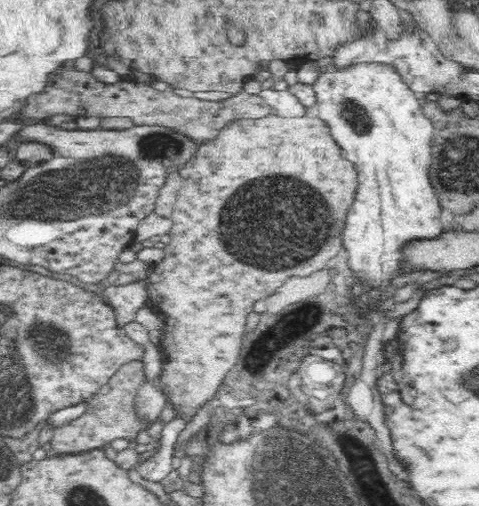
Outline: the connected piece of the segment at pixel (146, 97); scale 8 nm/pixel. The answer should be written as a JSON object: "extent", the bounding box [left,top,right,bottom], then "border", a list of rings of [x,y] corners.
{"extent":[19,62,273,144],"border":[[[66,62],[47,74],[47,83],[41,92],[25,98],[25,104],[19,110],[19,118],[39,120],[57,114],[71,114],[77,118],[97,116],[100,119],[125,116],[131,118],[137,126],[167,127],[189,137],[197,144],[203,144],[213,140],[229,121],[241,120],[241,118],[263,118],[271,115],[271,112],[273,112],[272,108],[258,94],[250,95],[241,92],[226,100],[206,101],[194,96],[183,97],[173,91],[158,91],[135,80],[105,85],[97,81],[90,72],[77,71]]]}

